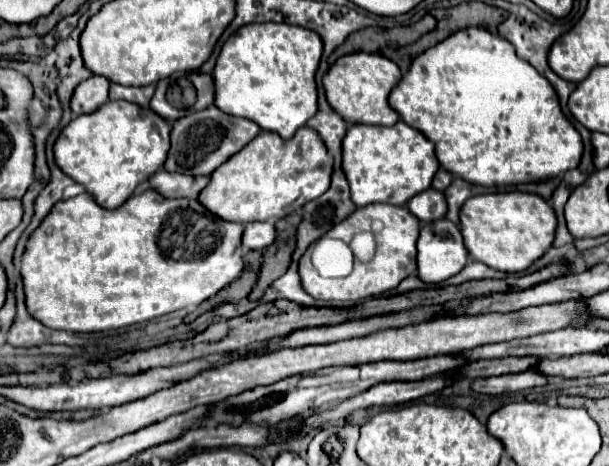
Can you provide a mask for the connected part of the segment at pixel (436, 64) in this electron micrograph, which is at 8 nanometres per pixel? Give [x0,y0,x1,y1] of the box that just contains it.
[388,29,582,191]

